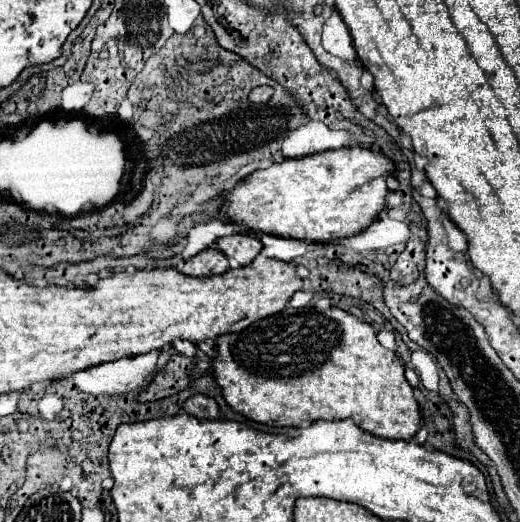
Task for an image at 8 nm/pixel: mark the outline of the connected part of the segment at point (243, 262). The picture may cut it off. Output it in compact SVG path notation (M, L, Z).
M233 234L233 236L225 236L223 240L219 240L215 244L227 258L235 258L239 262L239 266L249 266L255 256L261 252L261 242L255 236L249 234Z

